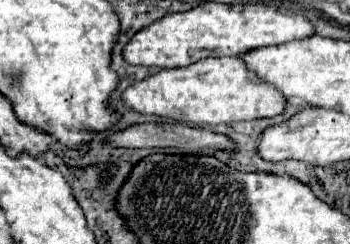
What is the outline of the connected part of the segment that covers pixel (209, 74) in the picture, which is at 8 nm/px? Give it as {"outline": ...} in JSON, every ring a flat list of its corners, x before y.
{"outline":[[204,58,186,68,160,70,158,74,130,86,122,98,140,114,164,116,194,126,274,118,282,114,286,106,284,94,248,70,242,58]]}

